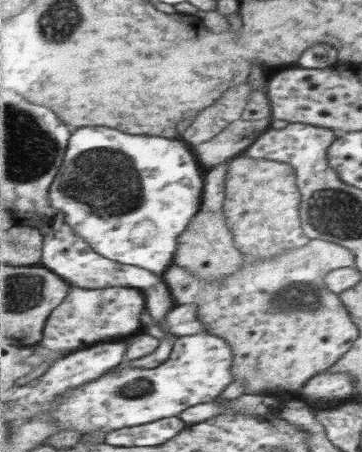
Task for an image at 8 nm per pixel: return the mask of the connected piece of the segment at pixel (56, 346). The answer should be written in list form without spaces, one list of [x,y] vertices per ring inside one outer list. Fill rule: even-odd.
[[[74,287],[72,295],[64,299],[64,303],[52,312],[52,319],[48,319],[44,330],[44,337],[40,345],[56,351],[64,351],[70,354],[76,349],[90,347],[100,341],[110,339],[127,338],[143,331],[140,315],[144,313],[146,299],[138,289],[126,289],[126,287],[108,287],[108,289],[82,289]]]

